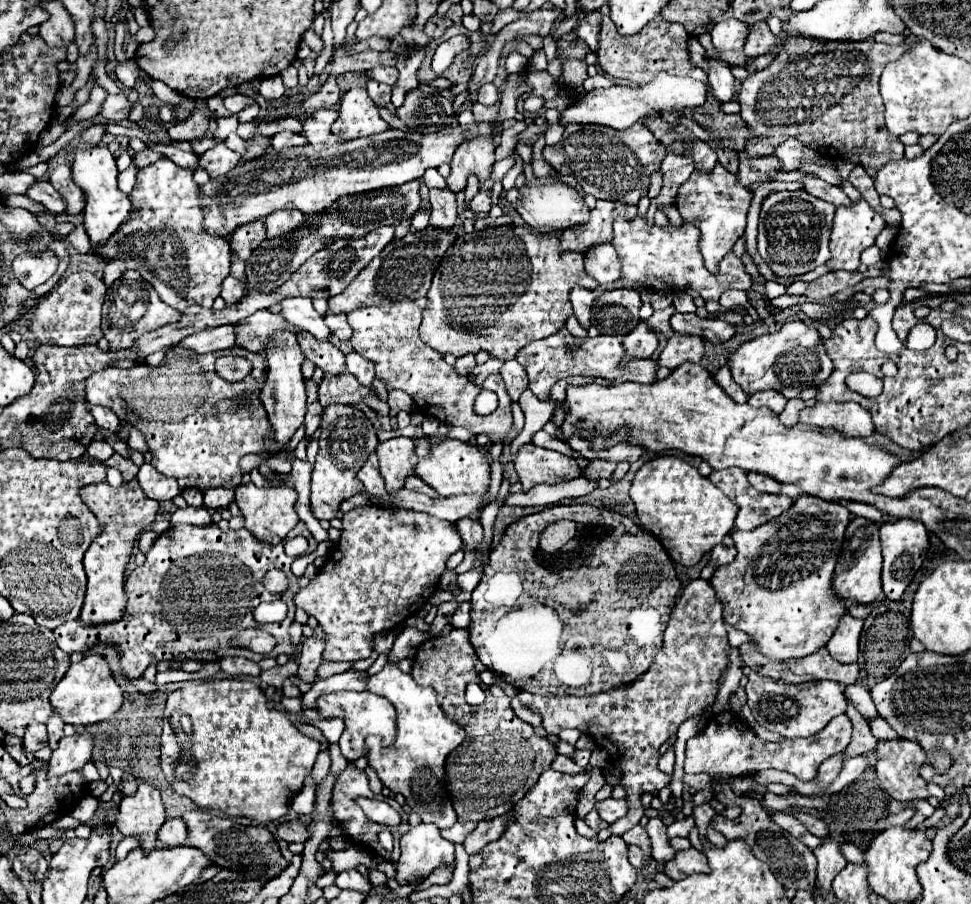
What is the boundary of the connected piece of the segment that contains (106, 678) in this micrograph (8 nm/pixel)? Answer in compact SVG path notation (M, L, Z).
M89 655L81 663L71 663L69 673L65 673L65 677L53 689L49 701L51 701L51 707L61 715L63 723L91 725L113 717L123 703L123 693L121 693L121 687L115 683L107 661L99 655Z

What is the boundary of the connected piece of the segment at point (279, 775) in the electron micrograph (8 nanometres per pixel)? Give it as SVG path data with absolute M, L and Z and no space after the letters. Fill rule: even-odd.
M193 681L167 697L161 733L161 769L173 789L201 809L219 809L229 817L247 817L261 825L279 823L289 815L291 799L303 789L317 755L319 743L301 735L285 713L269 709L265 693L253 681Z

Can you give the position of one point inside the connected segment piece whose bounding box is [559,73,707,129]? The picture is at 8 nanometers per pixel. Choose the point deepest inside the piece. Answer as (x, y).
(619, 107)

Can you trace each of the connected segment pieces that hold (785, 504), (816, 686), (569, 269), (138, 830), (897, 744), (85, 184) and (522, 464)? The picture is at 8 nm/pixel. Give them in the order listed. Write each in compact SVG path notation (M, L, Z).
M739 467L711 471L709 481L717 485L725 495L729 495L729 499L739 507L735 529L751 531L761 527L763 523L779 517L785 509L789 509L789 505L793 505L793 499L787 495L769 495L753 489L747 481L747 473Z
M757 673L749 675L749 683L745 685L747 705L755 717L755 721L787 739L809 737L819 733L829 719L843 715L847 709L847 699L843 695L841 685L835 681L811 681L803 685L787 685L783 681L773 681L767 677L759 677Z
M495 227L485 231L463 233L445 251L445 261L433 275L431 289L427 293L427 307L423 309L421 339L437 349L437 353L451 353L463 357L467 353L489 351L489 357L509 361L529 341L545 339L565 327L571 317L569 293L575 285L585 289L597 289L597 281L585 273L583 257L579 253L561 253L559 239L555 235L533 233L529 227Z
M141 779L137 793L121 801L115 827L123 833L123 837L135 837L139 841L139 849L149 853L153 847L157 847L157 831L165 819L167 815L159 789Z
M879 740L876 747L875 772L881 787L897 801L927 799L927 783L917 775L921 763L929 761L929 755L913 741Z
M105 145L99 147L89 147L83 151L75 153L75 163L73 163L73 179L77 185L87 195L87 205L85 205L85 229L91 241L91 249L95 251L97 247L105 245L105 241L117 231L117 227L129 217L131 213L131 201L127 193L121 193L117 187L117 167L115 167L115 157Z
M525 445L515 455L515 469L523 491L539 483L559 483L577 477L577 461L573 457L561 455L557 451L541 449L535 445Z

